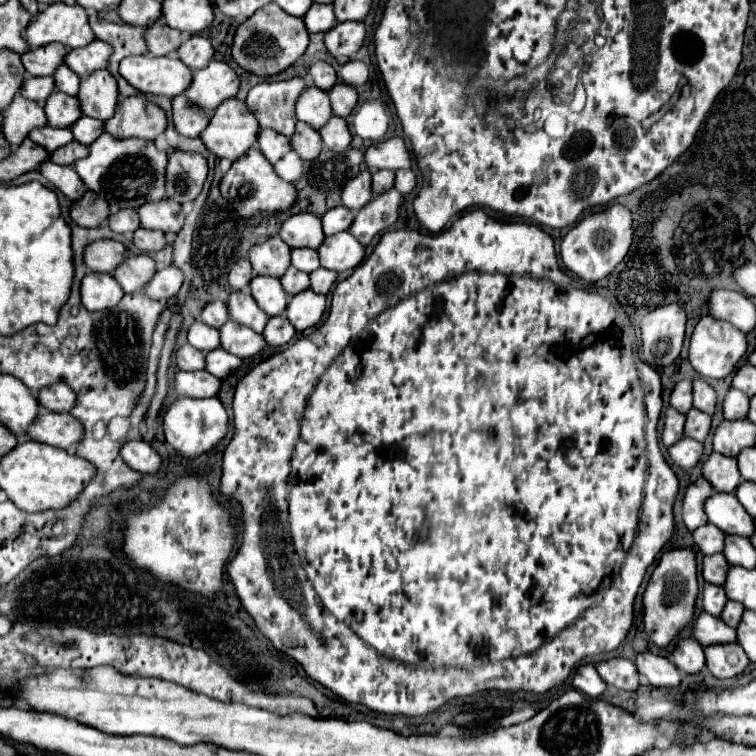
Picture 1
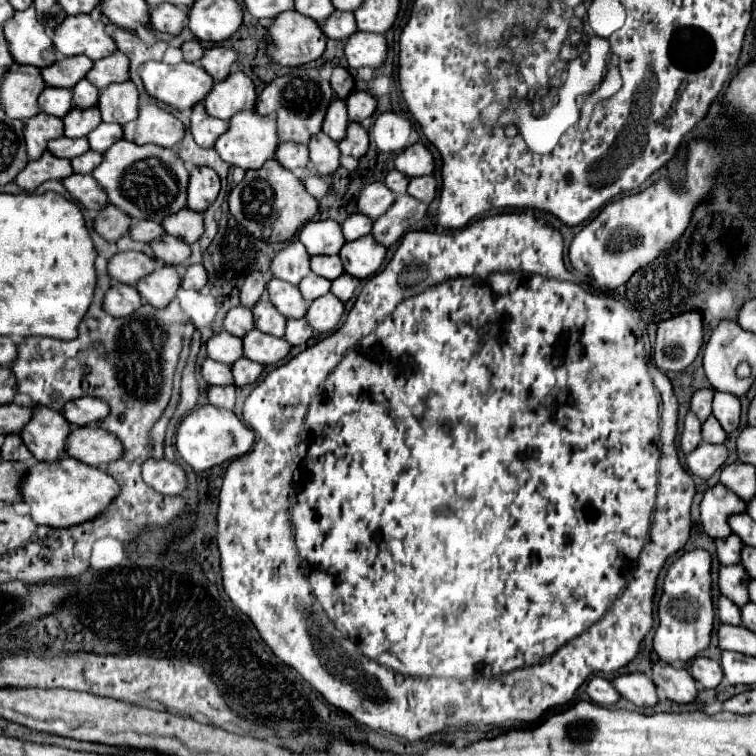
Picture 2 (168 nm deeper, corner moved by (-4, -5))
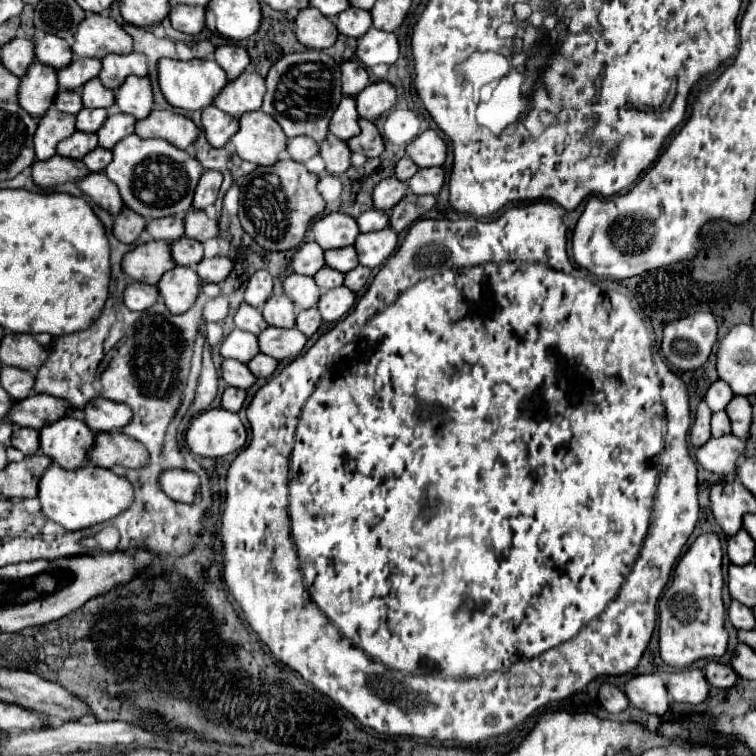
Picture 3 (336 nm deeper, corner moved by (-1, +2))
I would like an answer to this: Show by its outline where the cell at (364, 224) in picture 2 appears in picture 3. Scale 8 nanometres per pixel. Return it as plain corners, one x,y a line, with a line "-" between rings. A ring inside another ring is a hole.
366,210
356,218
360,232
372,232
372,230
382,230
388,226
388,216
378,210

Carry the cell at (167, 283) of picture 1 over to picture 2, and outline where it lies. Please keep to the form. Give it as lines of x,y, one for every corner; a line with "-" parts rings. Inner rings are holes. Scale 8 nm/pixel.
191,265
187,269
187,273
183,275
183,281
181,281
181,287
183,289
203,289
207,285
209,277
207,277
207,269
203,265

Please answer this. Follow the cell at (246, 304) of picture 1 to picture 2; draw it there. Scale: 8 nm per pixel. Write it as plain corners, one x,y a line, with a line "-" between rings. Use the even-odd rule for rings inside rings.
267,295
261,297
261,301
253,307
255,313
255,327
263,333
269,333
273,337
285,335
285,323
287,319
277,311
277,307
269,301

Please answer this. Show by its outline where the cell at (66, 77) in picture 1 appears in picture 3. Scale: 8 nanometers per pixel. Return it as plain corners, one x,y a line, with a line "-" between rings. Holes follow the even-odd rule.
92,78
92,82
86,82
80,90
84,108
110,108
114,104
114,92
104,88
98,78

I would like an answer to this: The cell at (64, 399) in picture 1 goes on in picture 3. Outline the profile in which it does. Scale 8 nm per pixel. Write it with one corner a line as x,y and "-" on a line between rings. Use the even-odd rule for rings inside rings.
96,398
84,406
84,422
92,432
122,430
132,420
132,410
126,404

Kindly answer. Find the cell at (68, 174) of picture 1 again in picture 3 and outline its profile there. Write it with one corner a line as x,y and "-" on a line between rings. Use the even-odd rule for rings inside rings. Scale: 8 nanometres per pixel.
92,172
90,176
86,178
80,178
78,182
78,188
98,206
102,206
104,210
108,210
110,214
118,214
120,208
124,206
122,204
122,198
118,194
118,188
114,186
114,182
110,182
106,178
104,172

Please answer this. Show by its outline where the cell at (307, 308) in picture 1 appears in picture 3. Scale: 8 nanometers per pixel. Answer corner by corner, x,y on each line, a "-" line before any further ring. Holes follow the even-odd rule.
346,286
326,290
318,300
318,312
324,322
336,322
348,314
354,304
354,292

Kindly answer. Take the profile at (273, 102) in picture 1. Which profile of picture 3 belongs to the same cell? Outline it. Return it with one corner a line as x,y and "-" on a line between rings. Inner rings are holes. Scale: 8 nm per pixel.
318,50
294,52
280,58
270,68
266,76
266,94
262,110
274,116
274,120
282,126
288,138
304,134
320,142
328,132
328,122
340,98
342,98
342,88
340,88
338,64
328,54

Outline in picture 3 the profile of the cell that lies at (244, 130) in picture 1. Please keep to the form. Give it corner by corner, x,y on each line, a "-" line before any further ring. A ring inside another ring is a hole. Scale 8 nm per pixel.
246,112
240,116
240,130
230,138
236,148
236,154
242,160
272,166
280,152
286,148
286,136
280,124
266,112

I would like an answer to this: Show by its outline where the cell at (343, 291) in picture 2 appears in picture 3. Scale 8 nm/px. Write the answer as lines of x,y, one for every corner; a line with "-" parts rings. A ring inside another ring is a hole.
356,266
354,270
344,274
344,286
354,290
354,292
358,292
366,284
368,276
370,276
370,270
366,266

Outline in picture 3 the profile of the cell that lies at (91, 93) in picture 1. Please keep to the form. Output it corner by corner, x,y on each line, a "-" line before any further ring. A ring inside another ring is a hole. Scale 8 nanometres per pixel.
130,76
122,82
122,86
114,92
114,106
120,112
132,114
134,118
146,118
152,110
152,86
148,78

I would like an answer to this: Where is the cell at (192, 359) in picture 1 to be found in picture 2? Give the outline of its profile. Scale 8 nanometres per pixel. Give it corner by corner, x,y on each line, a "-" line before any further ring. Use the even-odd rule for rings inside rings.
207,359
203,363
201,375
205,377
205,381
209,381
209,385
235,385
231,367
225,363
217,363
213,359

